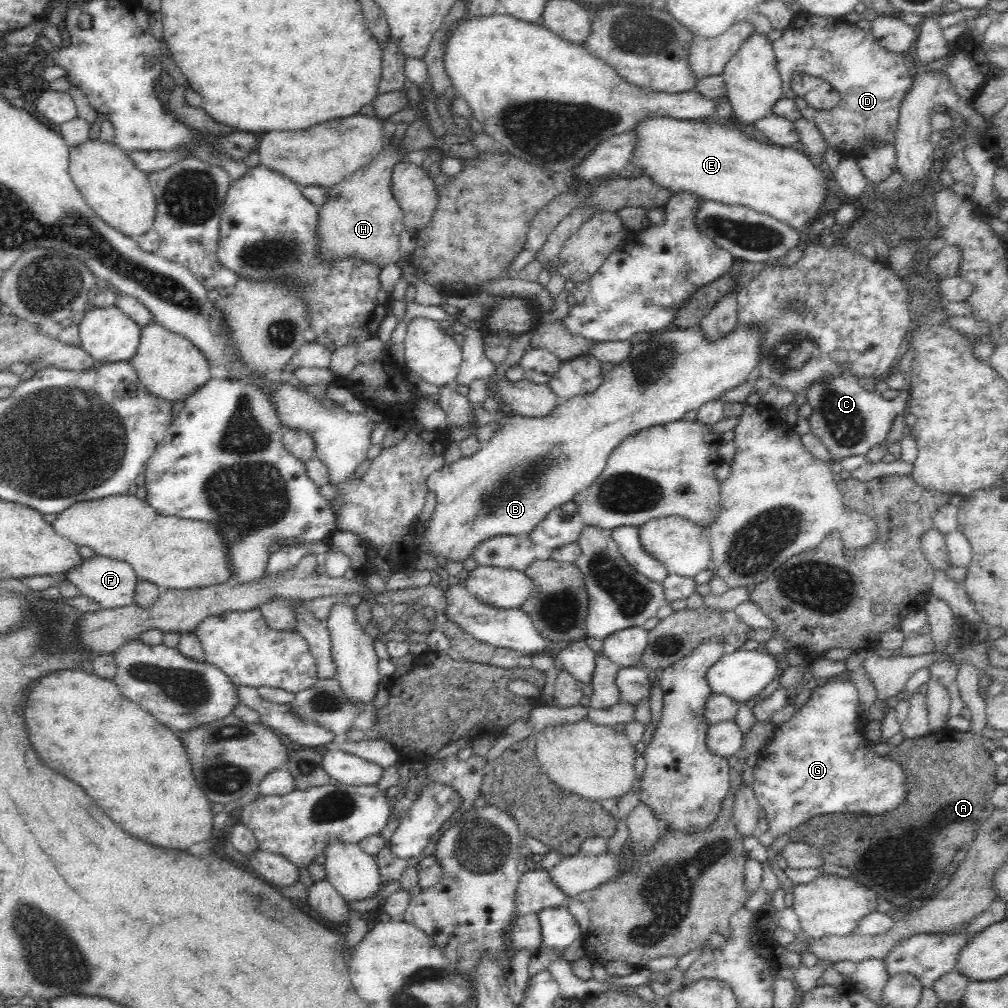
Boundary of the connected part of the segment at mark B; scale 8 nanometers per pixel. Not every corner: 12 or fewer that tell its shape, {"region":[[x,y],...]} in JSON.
{"region":[[669,327],[427,478],[422,553],[529,535],[635,432],[748,382],[763,330]]}

